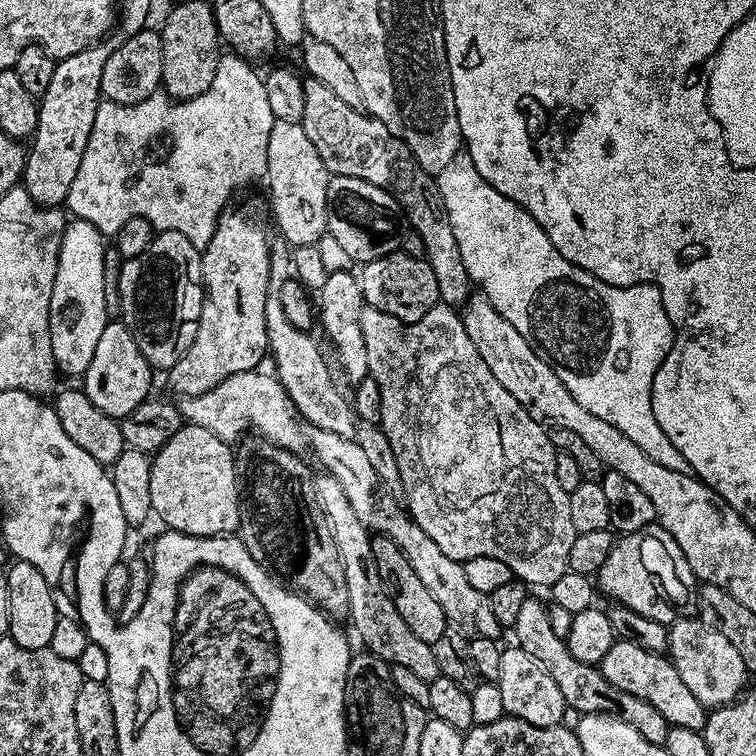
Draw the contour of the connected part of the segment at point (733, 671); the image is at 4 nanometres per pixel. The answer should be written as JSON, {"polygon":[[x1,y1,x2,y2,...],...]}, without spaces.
{"polygon":[[699,618,675,620,668,630,667,655,674,670,678,670,682,682,690,694,702,702,706,710,731,704,745,691,744,683,750,679,748,667,742,662,742,654,734,650,734,642]]}

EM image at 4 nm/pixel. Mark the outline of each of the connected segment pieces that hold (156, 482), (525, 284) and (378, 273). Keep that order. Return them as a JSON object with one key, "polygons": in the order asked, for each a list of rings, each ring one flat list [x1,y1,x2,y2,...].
{"polygons":[[[185,423,180,427,174,435,168,439,163,446,158,449,151,457,152,469,150,470,150,502,155,519,160,519,164,523,165,529,182,532,186,536,226,536,235,533,240,527,240,484,236,479,236,461,234,452,225,441,219,440,214,434,210,434,210,430,202,430,202,426,194,426]],[[467,150,454,154,454,158,450,158,450,163,435,177,435,182,442,194,442,202,448,211,450,226,454,230,454,239,458,241,458,250,462,250,462,262,466,262,466,270,470,274,473,285,483,295,490,298,494,310,498,310,498,314,502,314,502,318,506,318,506,322,510,322,510,326,514,326,514,330,518,330,518,334,522,334,522,338,526,338,526,342,530,342,530,346,536,351,538,358,542,358,542,362,546,362,546,366,550,366,550,370,554,370,554,374,558,374,562,386,566,386,566,390,570,390,570,394,574,394,578,406,586,406,586,410,590,410,590,414,610,422,610,426,618,426,618,430,622,430,622,434,626,434,626,438,630,438,630,442,635,442,638,450,650,454,650,458,654,458,654,462,667,466,669,470,688,472,689,466,686,458,682,458,682,454,676,449,674,442,670,442,670,438,666,438,666,434,662,434,662,426,658,426,658,418,654,418,652,409,654,374,662,366,666,354,670,354,674,335,674,329,666,314,666,306,662,302,659,288,654,284,635,284,625,288,610,286,606,282,594,278,586,270,574,266,566,258,562,258,562,254,558,254,554,242,550,242,550,238,544,233,542,226,538,226,536,219,522,206,518,206,513,200,491,188,486,182,486,178,482,178,482,174,478,174]],[[403,251,391,252,389,256,363,265,359,271,358,279,365,305,382,310,398,318,403,324,418,322,418,318,425,316,439,301,438,282,434,282,434,270,430,270,425,259,412,258]]]}

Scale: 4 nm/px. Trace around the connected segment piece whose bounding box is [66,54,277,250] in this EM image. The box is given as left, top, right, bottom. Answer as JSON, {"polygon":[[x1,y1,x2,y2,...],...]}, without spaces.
{"polygon":[[235,54,221,55,218,70,214,74,214,82,210,82,210,90,206,94,198,94,198,98,189,100,171,100,163,91,157,90,150,98,137,104,119,104,113,100,101,99,98,110,94,114,94,130,90,130,90,142,86,142,86,154,82,154,82,166,78,166,78,174,70,185,70,194,66,201,66,208,78,220,90,222,99,232,114,234,122,226,122,222,130,222,130,218,146,218,153,229,162,232,177,232,186,234,190,242,198,249,204,249,210,242,217,224,220,223,220,214,229,207,228,199,235,188,243,184,252,184,255,180,263,181,268,174,268,147,270,146,270,130,276,125,274,114,270,110,270,102,266,99,264,76,256,73,251,63,244,57]]}

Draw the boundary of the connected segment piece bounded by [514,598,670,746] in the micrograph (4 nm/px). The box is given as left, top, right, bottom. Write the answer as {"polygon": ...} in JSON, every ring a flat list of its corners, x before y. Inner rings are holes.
{"polygon":[[530,598,522,602,514,635,519,648,526,650,526,654,533,658,538,658,538,662,542,662,546,670,550,670,550,678,554,678,558,690,562,690,565,705,574,707,583,714,606,714,622,718,622,722,634,726,634,730,638,730,638,734,642,734,646,742,664,745,670,727,666,718,662,718,662,714,654,706,650,706,650,702,642,702,642,698,634,698,634,694,626,694,626,690,618,690,618,686,606,682,597,665,578,662,578,658,570,654,566,641,554,634,550,626,548,604,545,601]]}

